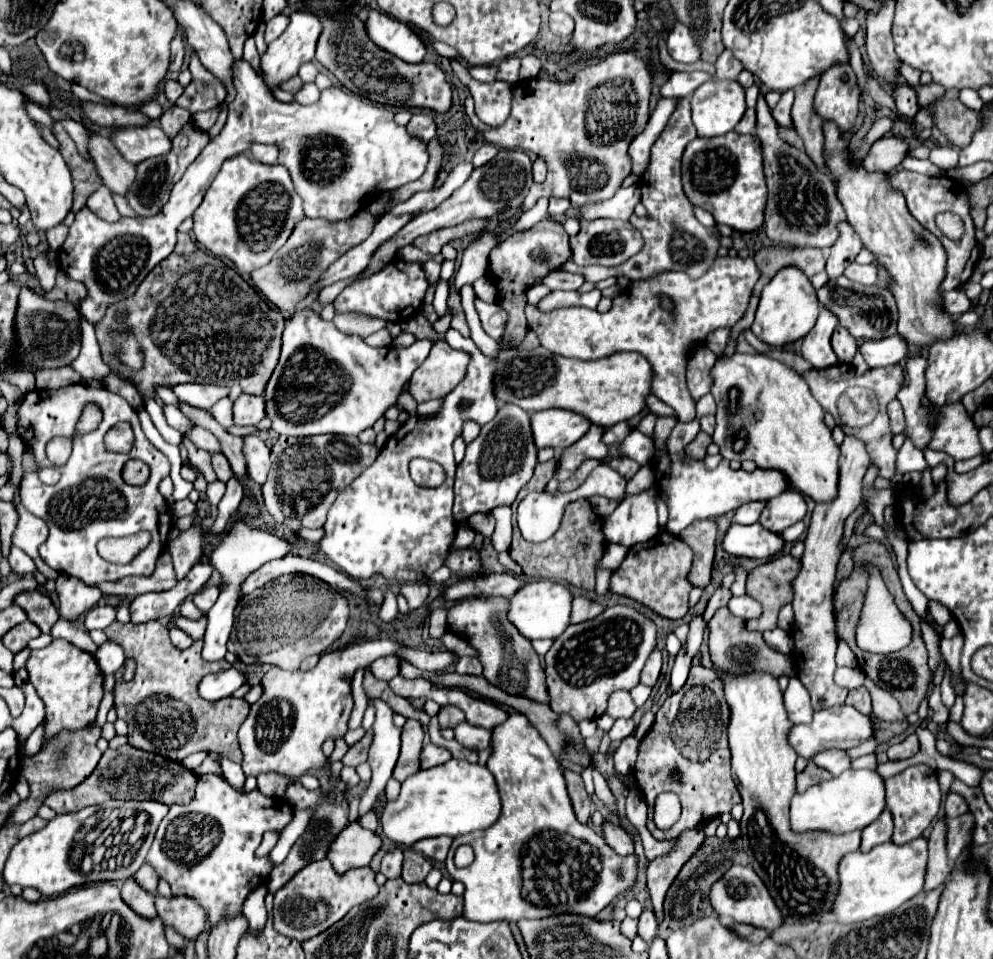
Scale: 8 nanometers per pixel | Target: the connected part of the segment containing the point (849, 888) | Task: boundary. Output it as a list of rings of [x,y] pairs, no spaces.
[[[915,838],[903,846],[893,842],[875,846],[871,852],[851,852],[839,864],[839,880],[841,892],[835,900],[837,920],[843,924],[869,920],[875,916],[885,916],[923,892],[927,874],[927,840]]]

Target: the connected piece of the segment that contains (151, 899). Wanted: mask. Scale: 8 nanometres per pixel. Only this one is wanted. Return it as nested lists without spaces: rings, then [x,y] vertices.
[[[127,878],[125,884],[121,886],[121,896],[123,900],[135,908],[135,912],[139,912],[141,916],[155,916],[155,894],[149,894],[147,890],[143,890],[135,878]]]

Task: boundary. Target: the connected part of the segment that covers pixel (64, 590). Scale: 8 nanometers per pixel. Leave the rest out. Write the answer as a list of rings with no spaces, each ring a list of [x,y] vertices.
[[[61,574],[55,584],[59,596],[59,614],[67,622],[75,622],[81,614],[91,610],[103,598],[97,588],[87,586],[83,580],[73,576]]]

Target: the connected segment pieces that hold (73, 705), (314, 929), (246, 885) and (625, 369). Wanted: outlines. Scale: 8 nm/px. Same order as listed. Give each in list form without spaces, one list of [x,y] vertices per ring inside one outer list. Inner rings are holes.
[[[53,640],[47,648],[31,652],[27,672],[39,698],[45,702],[45,738],[57,736],[61,728],[77,730],[95,722],[103,698],[103,672],[93,654],[75,648],[67,640]]]
[[[327,858],[311,862],[299,874],[295,874],[281,890],[275,892],[275,930],[287,938],[305,942],[331,928],[351,908],[375,898],[377,892],[379,886],[375,882],[375,872],[369,866],[337,874]]]
[[[203,774],[191,804],[169,808],[169,816],[149,850],[149,862],[169,882],[173,894],[195,896],[211,916],[211,926],[215,926],[239,916],[247,894],[267,882],[273,862],[269,856],[259,858],[257,848],[265,832],[281,832],[291,820],[293,810],[287,800],[267,798],[259,790],[241,796],[223,776]],[[167,822],[177,822],[173,830],[181,830],[181,834],[163,834]]]
[[[471,284],[461,288],[461,304],[471,328],[471,340],[487,356],[499,356],[499,368],[495,374],[495,394],[501,404],[511,402],[527,412],[539,412],[547,408],[573,410],[589,418],[593,424],[609,428],[617,422],[631,420],[647,408],[647,396],[651,394],[653,368],[639,352],[619,352],[601,360],[581,362],[575,358],[563,358],[547,348],[535,350],[505,350],[499,352],[499,342],[489,338],[475,312],[475,292]]]

